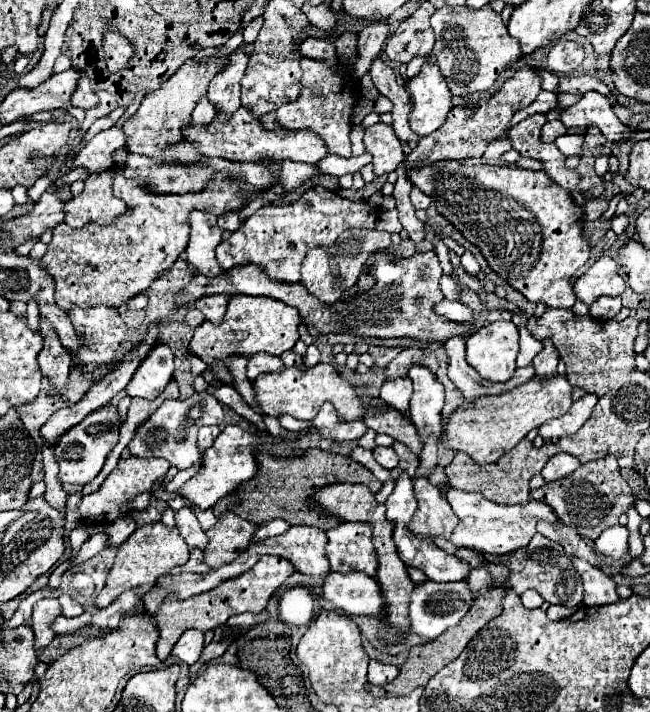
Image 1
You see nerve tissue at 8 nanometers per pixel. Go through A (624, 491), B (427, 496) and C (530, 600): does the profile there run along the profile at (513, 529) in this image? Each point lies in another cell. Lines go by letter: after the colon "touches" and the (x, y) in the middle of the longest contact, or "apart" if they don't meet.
A: touches (548, 505)
B: touches (455, 514)
C: apart

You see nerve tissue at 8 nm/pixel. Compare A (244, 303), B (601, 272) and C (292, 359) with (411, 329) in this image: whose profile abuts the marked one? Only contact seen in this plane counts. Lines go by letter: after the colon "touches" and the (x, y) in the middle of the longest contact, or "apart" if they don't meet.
A: touches (272, 298)
B: apart
C: apart

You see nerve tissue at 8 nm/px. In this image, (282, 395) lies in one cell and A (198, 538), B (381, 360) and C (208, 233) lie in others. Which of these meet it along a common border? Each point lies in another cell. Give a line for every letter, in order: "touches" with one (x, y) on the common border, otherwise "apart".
A: apart
B: apart
C: apart

